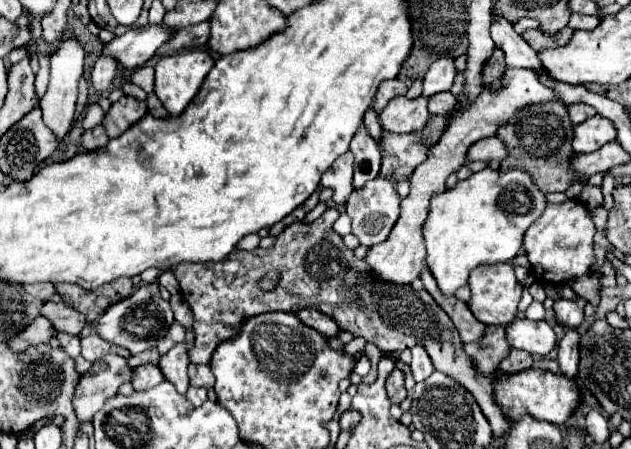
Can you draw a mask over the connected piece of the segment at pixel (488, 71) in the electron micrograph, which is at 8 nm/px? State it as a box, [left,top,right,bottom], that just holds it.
[482,49,506,85]

